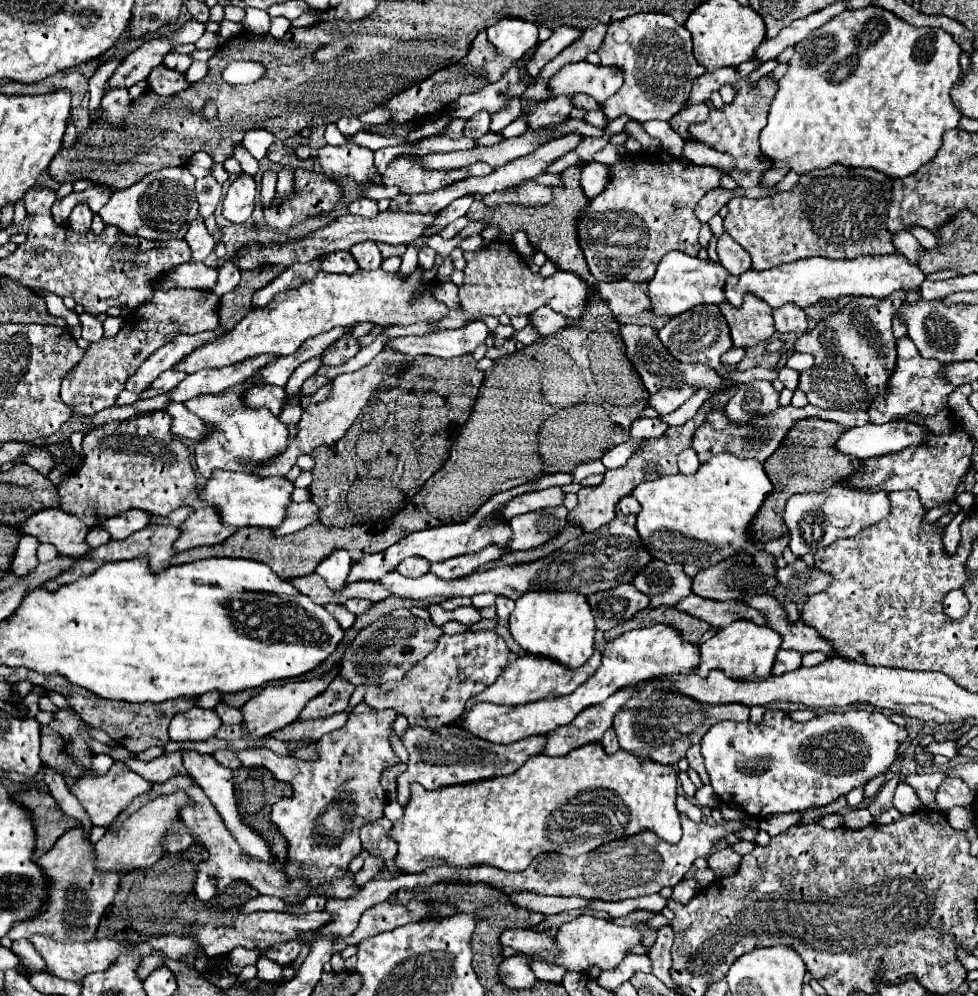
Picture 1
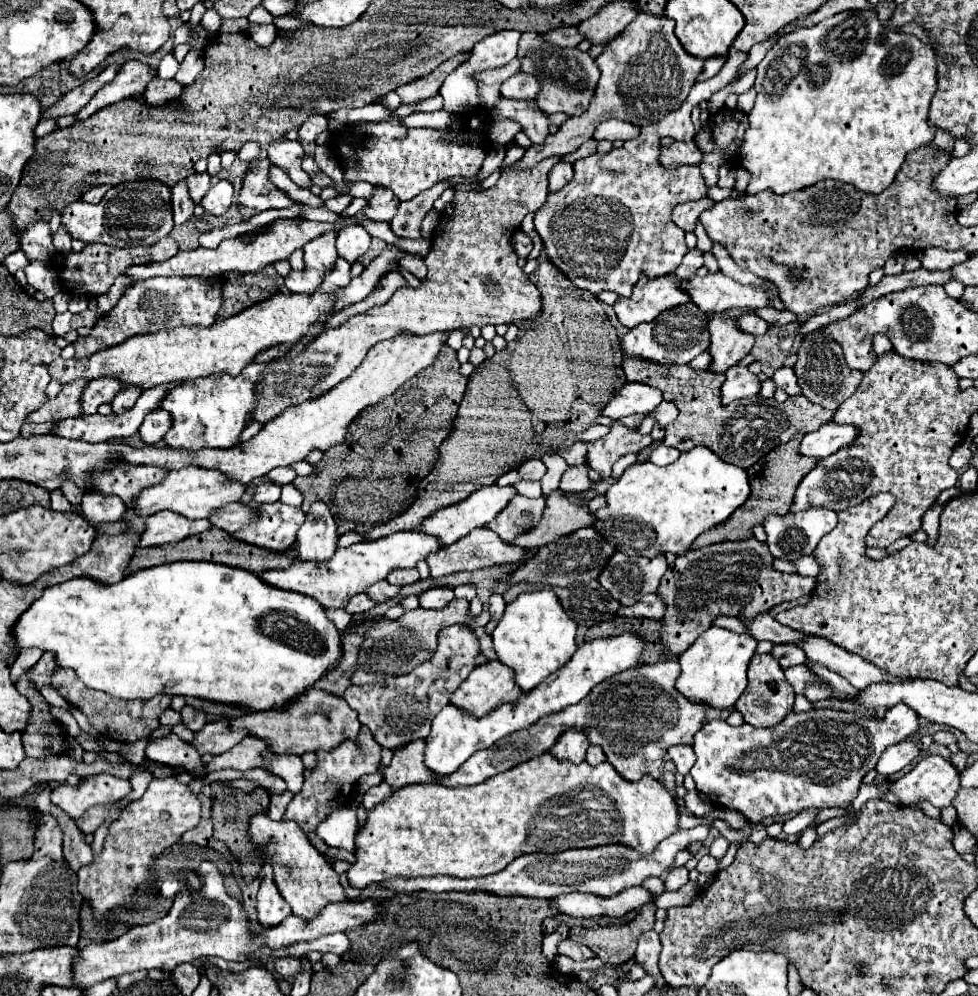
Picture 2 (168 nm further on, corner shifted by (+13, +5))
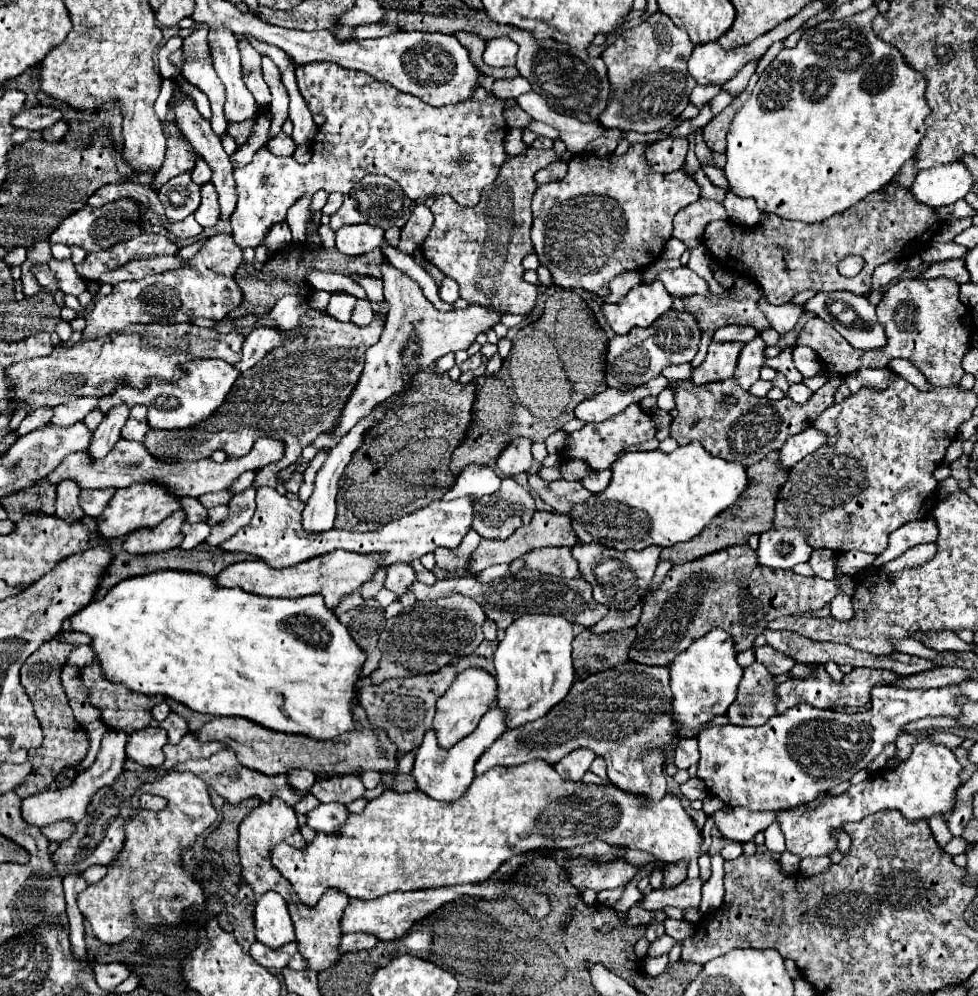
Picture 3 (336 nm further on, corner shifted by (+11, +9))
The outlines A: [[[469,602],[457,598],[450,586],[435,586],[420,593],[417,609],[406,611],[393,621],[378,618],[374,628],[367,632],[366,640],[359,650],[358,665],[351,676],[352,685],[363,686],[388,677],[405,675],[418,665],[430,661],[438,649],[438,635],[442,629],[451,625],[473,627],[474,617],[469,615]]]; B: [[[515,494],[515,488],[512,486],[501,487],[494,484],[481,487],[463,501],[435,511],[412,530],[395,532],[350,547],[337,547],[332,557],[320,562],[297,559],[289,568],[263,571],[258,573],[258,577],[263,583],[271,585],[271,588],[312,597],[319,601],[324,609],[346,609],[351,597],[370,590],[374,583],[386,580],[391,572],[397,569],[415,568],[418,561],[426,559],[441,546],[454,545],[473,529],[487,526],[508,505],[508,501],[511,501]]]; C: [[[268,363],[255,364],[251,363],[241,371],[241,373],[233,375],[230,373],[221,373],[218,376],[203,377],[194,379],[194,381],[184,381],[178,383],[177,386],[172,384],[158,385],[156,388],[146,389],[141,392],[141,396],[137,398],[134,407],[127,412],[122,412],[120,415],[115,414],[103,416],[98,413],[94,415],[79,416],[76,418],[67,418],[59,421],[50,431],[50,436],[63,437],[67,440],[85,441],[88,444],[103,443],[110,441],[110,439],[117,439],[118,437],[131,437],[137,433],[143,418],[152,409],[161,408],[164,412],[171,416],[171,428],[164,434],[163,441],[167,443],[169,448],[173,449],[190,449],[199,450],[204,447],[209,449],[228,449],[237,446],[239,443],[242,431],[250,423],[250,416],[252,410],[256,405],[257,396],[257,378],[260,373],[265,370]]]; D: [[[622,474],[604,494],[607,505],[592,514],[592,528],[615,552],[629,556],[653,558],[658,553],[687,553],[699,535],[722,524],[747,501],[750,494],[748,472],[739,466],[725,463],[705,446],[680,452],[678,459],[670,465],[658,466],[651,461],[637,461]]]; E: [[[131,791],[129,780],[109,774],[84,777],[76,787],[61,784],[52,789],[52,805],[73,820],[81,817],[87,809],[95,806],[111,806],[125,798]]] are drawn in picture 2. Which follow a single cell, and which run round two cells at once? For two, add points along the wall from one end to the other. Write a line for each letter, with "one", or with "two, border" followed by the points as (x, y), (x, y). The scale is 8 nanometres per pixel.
A: two, border (456, 596), (441, 608), (418, 608)
B: two, border (411, 530), (425, 532), (433, 536), (441, 545)
C: two, border (173, 385), (163, 395), (157, 404), (158, 407)
D: one
E: one

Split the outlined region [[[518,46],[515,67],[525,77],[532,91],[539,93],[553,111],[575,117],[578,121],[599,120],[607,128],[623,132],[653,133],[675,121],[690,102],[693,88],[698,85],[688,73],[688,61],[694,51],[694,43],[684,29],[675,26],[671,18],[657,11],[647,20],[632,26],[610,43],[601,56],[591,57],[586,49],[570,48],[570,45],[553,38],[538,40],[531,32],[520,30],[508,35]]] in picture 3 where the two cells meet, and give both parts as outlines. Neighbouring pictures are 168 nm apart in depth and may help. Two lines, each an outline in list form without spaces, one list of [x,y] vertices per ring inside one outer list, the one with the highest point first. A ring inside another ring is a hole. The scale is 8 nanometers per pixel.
[[[659,10],[647,20],[633,25],[621,36],[616,37],[616,41],[610,43],[601,53],[611,89],[609,102],[598,118],[601,124],[623,132],[653,133],[675,121],[688,106],[691,92],[698,85],[688,73],[688,61],[693,51],[694,43],[685,30],[675,26],[671,18]]]
[[[520,30],[508,35],[518,46],[515,67],[525,77],[532,91],[539,93],[553,111],[575,117],[578,121],[598,120],[611,97],[607,67],[601,56],[591,57],[586,49],[570,48],[570,45],[553,38],[538,40],[531,32]]]

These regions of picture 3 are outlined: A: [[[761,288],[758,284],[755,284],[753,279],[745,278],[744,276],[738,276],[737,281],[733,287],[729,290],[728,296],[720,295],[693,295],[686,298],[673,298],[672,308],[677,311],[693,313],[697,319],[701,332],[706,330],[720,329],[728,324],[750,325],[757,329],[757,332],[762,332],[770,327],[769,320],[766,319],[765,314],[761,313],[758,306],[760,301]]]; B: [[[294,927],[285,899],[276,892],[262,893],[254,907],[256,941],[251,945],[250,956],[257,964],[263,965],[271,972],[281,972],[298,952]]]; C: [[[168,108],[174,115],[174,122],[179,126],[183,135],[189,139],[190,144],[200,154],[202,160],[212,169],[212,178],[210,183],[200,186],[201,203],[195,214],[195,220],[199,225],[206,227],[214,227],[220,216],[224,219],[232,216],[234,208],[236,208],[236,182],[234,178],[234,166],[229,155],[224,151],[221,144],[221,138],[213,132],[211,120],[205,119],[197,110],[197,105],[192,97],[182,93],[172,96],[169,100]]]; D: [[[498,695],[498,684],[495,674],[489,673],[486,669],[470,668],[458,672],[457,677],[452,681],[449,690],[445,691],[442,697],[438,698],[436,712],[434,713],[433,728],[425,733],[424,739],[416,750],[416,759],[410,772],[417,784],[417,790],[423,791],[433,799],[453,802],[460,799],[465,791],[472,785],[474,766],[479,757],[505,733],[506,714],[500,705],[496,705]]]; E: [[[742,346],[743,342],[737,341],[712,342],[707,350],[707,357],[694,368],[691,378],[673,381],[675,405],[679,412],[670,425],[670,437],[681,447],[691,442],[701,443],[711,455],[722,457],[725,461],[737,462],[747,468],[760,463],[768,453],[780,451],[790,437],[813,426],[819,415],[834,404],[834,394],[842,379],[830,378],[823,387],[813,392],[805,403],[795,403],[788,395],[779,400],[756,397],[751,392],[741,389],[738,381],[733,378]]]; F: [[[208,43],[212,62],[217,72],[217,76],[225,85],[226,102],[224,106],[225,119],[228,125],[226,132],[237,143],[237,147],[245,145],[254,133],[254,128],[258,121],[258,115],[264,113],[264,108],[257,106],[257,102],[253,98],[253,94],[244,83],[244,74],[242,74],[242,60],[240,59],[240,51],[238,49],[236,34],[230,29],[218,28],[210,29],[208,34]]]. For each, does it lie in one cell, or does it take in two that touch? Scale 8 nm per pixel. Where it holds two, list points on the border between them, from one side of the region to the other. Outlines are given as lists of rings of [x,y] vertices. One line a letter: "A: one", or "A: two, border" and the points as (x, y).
A: one
B: two, border (295, 940), (293, 939), (280, 947), (270, 947), (259, 940), (256, 941)
C: two, border (211, 181), (216, 189), (217, 205), (221, 215)
D: two, border (495, 704), (478, 720), (467, 736), (448, 747), (442, 747), (437, 743), (433, 729)
E: two, border (732, 378), (729, 377), (702, 384), (695, 384), (689, 379)
F: two, border (258, 106), (251, 116), (240, 121), (228, 122)

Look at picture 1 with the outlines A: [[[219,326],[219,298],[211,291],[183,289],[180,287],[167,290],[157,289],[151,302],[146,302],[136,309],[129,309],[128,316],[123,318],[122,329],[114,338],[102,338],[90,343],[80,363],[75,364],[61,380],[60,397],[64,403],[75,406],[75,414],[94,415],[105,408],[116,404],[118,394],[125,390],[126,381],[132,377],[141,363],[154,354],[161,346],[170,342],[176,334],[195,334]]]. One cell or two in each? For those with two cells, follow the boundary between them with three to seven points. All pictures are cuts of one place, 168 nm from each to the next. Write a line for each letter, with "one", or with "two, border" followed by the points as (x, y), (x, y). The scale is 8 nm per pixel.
A: one

